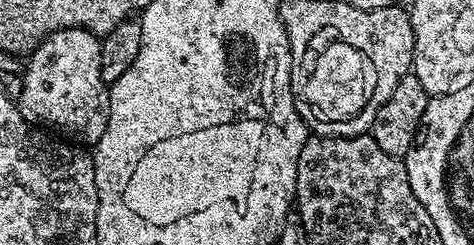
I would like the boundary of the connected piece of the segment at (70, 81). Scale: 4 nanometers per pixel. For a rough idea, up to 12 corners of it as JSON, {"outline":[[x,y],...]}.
{"outline":[[55,31],[26,60],[36,128],[98,143],[111,120],[100,36]]}

